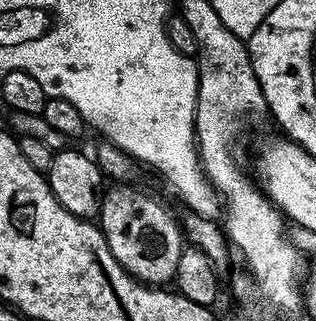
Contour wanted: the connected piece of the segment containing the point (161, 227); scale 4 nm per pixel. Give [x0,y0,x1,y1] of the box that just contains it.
[98,183,186,287]

